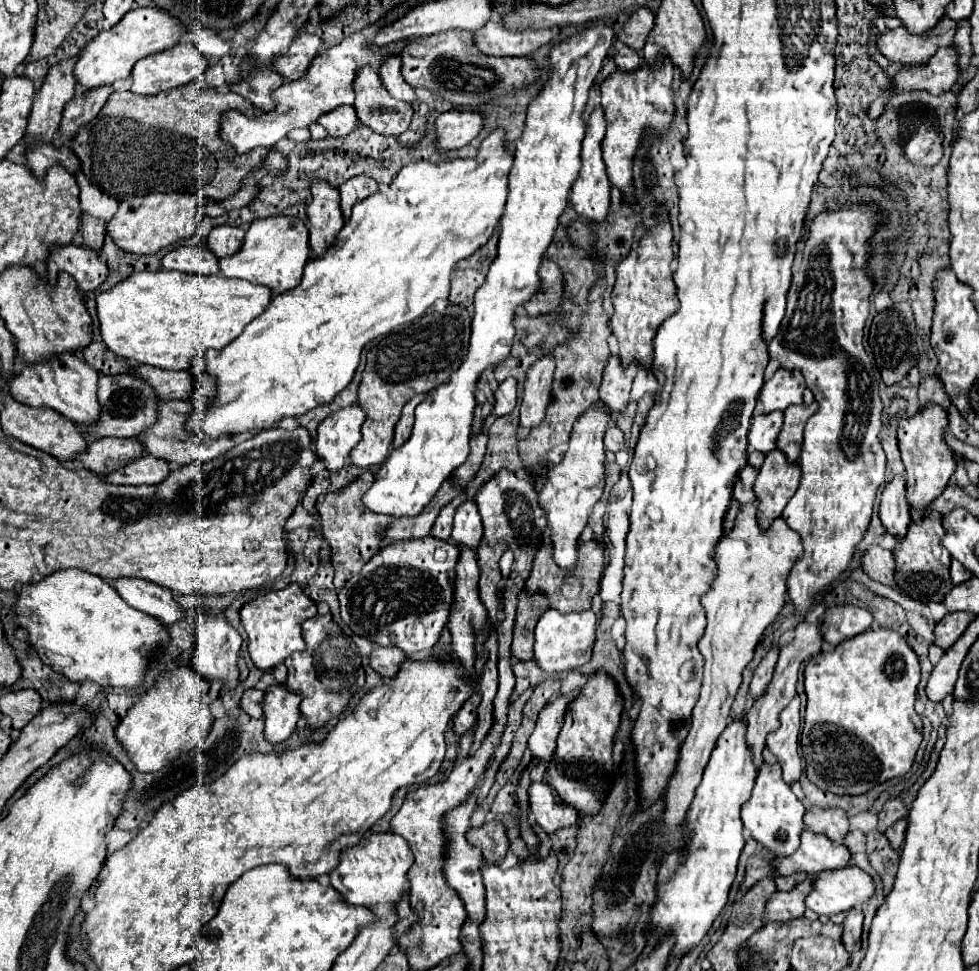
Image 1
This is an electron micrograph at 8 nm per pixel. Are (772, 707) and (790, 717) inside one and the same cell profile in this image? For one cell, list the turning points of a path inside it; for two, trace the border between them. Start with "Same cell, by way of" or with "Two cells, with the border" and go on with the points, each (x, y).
Two cells, with the border (766, 746), (767, 736), (779, 727), (780, 713), (782, 713), (782, 711), (790, 704), (790, 701), (792, 701), (792, 699), (795, 696), (797, 696)

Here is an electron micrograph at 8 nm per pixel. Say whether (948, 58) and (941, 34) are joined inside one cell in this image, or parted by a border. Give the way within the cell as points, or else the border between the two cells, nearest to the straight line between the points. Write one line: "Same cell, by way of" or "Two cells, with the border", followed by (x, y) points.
Two cells, with the border (903, 66), (921, 65), (922, 63), (926, 63), (926, 61), (929, 61), (930, 57), (933, 57), (934, 53), (936, 53), (938, 49), (953, 46)

